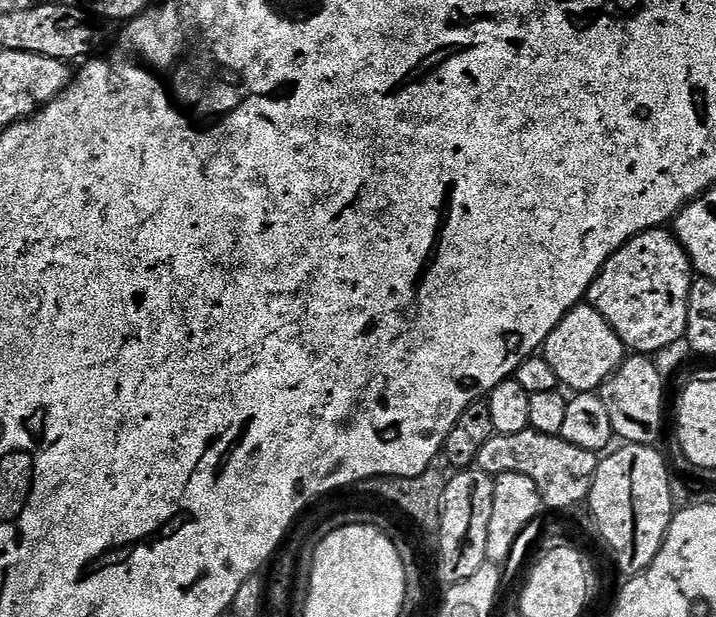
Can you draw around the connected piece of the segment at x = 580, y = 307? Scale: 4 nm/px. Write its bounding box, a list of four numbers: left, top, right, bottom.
[542,302,626,393]

